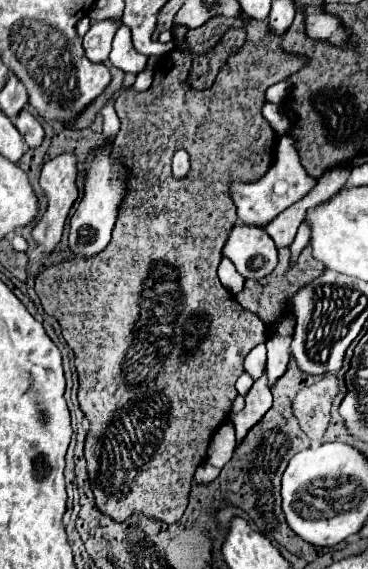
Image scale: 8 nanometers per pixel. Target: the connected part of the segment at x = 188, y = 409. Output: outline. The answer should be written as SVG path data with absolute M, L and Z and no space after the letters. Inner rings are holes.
M216 16L216 18L208 20L204 26L190 30L188 36L186 36L186 46L190 48L190 54L180 52L180 50L172 50L172 52L164 54L160 58L158 66L154 68L154 82L146 92L134 92L130 88L120 92L114 106L116 106L118 118L122 122L122 128L120 128L120 132L114 140L114 144L116 144L114 160L122 162L128 170L128 182L126 182L128 192L126 192L126 198L122 200L122 210L118 210L118 222L112 230L112 242L104 252L100 252L94 258L84 260L80 256L74 256L72 260L66 260L62 264L56 264L56 266L50 266L50 268L44 268L36 276L34 290L36 290L36 294L42 302L44 312L54 316L60 322L62 336L68 342L68 346L74 350L74 364L76 364L76 372L78 372L78 402L80 402L80 408L82 408L84 416L90 422L90 430L86 434L86 444L84 444L84 458L88 462L90 488L94 492L96 508L102 514L106 514L108 518L114 518L114 522L126 522L134 514L148 516L148 518L154 518L154 520L162 520L166 524L178 522L182 518L182 514L188 506L190 480L192 480L196 468L206 462L206 450L210 446L210 440L212 440L214 432L228 420L232 402L238 396L238 392L234 388L234 382L238 380L240 374L244 373L244 358L254 346L266 342L264 322L258 316L254 316L250 312L244 312L234 302L234 296L220 284L216 270L218 270L218 264L222 260L222 256L220 256L222 246L224 246L224 242L226 242L226 238L228 238L228 234L230 234L230 230L236 222L236 206L234 206L232 198L228 196L230 182L234 182L234 180L256 182L258 178L262 178L268 172L268 168L272 164L272 150L274 150L276 134L260 112L260 108L264 104L264 92L266 92L268 86L284 80L286 76L290 76L294 72L298 72L302 68L304 60L302 60L302 56L292 56L292 54L286 54L286 52L280 50L282 36L270 34L268 22L252 20L246 28L248 36L246 36L246 42L244 42L242 50L230 54L230 60L226 60L226 64L222 66L222 72L218 74L214 86L210 90L194 90L188 84L188 70L190 70L192 58L198 56L198 54L208 52L216 44L216 40L224 34L224 30L240 26L240 24L242 24L242 20L238 20L238 18ZM176 148L184 148L190 154L190 166L192 168L184 178L174 178L172 174L168 174L168 166L170 166L168 156L172 156L176 152Z

